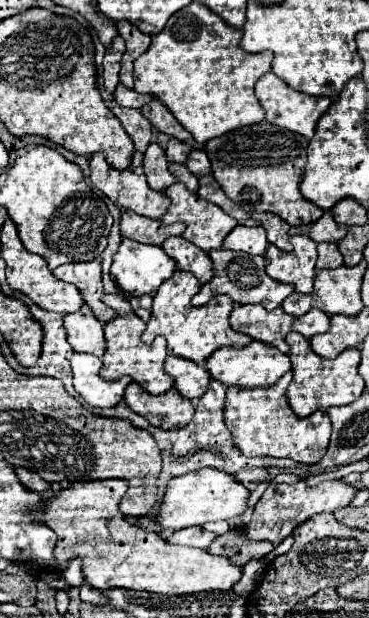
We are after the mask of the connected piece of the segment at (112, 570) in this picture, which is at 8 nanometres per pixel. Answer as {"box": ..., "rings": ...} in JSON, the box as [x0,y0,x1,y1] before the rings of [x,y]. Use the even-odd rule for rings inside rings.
{"box":[43,479,243,595],"rings":[[[105,479],[105,481],[89,481],[89,483],[73,483],[69,489],[63,489],[59,495],[49,499],[43,507],[43,523],[47,523],[57,533],[55,557],[59,565],[67,565],[71,557],[83,559],[83,575],[85,581],[95,589],[111,589],[125,587],[135,591],[149,591],[159,595],[191,595],[199,591],[233,591],[233,585],[243,577],[243,567],[233,565],[229,557],[211,555],[207,551],[183,545],[167,543],[159,533],[137,527],[133,521],[123,517],[119,511],[119,501],[127,491],[129,481],[123,479]]]}

